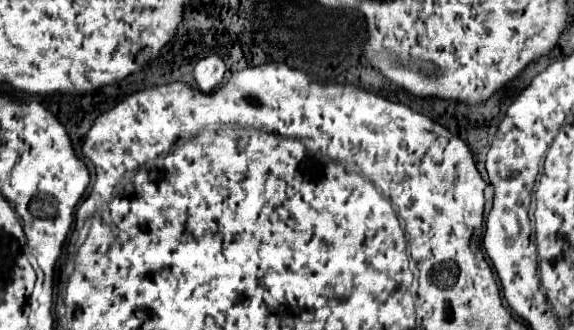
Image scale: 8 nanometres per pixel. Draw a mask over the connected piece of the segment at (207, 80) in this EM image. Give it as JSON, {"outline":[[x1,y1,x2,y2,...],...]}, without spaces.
{"outline":[[217,54,201,58,197,62,197,66,195,66,193,76,195,76,197,86,199,86,201,92,211,92,211,90,215,90,223,82,225,62]]}

